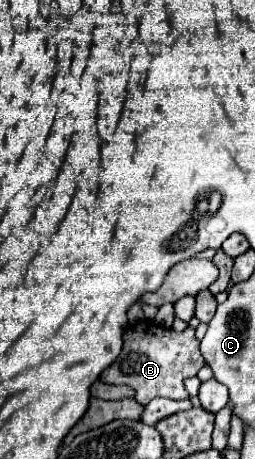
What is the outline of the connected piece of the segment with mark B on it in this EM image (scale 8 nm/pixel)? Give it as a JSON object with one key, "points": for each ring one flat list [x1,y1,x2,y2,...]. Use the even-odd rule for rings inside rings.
{"points":[[149,319,137,321,127,327,123,335,123,351,115,359,115,363,101,373,101,381,111,385,131,385,137,395,135,399,141,405,147,405,155,397,171,397,171,399,187,399,187,391,183,381,195,377,197,371,205,365,205,359,199,351,199,339,195,337,195,329,189,325,185,331,165,329,155,325]]}

